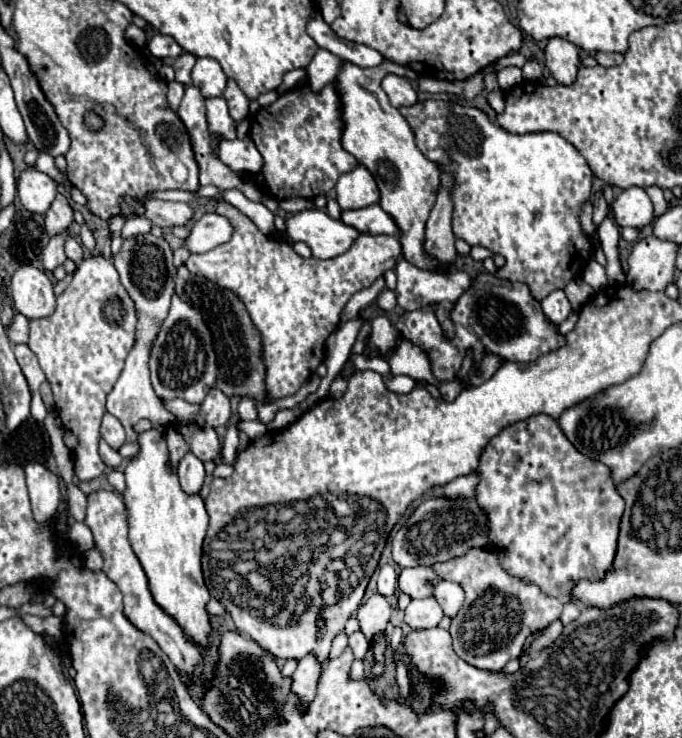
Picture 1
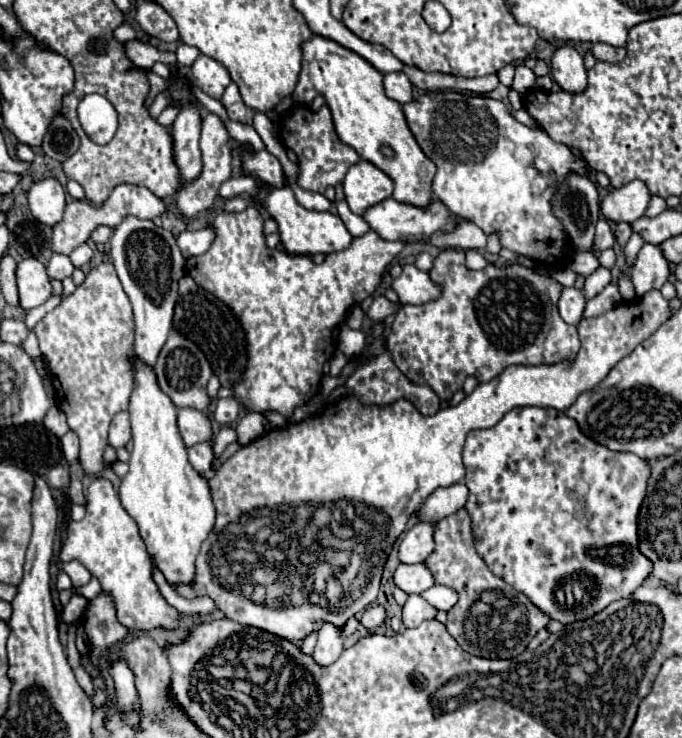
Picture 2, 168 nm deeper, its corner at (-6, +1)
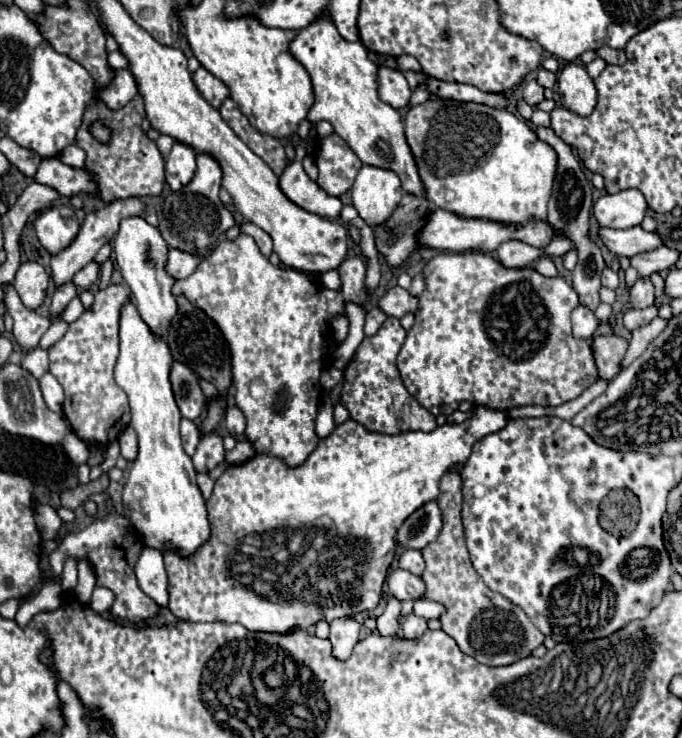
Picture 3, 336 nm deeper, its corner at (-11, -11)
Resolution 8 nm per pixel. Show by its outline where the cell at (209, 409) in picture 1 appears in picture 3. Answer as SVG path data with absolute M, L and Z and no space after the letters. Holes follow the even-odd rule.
M229 406L225 410L225 426L231 436L241 436L245 432L245 416L237 406Z

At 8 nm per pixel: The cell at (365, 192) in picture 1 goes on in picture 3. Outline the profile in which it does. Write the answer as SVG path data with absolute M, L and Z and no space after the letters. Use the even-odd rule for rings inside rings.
M363 166L359 170L351 194L353 206L369 226L387 220L403 196L399 176L377 166Z

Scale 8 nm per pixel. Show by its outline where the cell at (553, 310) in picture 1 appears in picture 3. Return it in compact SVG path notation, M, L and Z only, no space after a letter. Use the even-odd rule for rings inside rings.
M577 306L571 312L571 324L573 324L573 336L575 338L585 338L591 340L599 328L599 322L595 318L595 314L585 308L585 306Z

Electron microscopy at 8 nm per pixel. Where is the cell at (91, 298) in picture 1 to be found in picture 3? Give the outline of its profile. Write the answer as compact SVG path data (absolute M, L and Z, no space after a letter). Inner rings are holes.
M113 284L95 294L91 310L69 324L67 334L49 348L49 372L65 388L63 412L73 432L87 444L109 444L129 424L127 394L115 384L113 368L119 356L119 310L131 298L131 290Z

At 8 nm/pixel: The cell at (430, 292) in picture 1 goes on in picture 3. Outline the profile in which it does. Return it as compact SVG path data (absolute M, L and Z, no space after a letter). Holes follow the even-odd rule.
M393 286L391 290L385 292L383 298L379 298L377 306L387 316L403 318L407 312L415 312L417 310L417 298L413 298L407 290L403 290L399 286Z

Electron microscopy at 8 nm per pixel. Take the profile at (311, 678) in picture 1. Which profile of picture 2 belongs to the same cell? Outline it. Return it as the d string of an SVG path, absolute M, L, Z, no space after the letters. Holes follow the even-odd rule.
M350 618L346 628L342 628L342 632L338 632L338 628L334 628L332 624L324 624L318 632L318 642L316 642L316 648L314 648L314 662L318 666L330 666L332 662L338 660L338 656L342 654L342 644L344 640L354 634L358 628L358 620L356 618Z

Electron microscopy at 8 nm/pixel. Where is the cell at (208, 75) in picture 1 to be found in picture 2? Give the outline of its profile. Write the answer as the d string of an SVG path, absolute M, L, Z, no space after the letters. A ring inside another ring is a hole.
M198 56L196 62L192 64L192 76L194 76L194 84L206 92L208 96L220 100L224 88L232 82L230 80L230 72L216 60L208 58L208 56Z

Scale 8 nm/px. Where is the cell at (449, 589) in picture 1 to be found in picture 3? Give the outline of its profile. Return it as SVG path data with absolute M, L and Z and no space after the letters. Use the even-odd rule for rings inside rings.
M415 600L413 606L413 614L421 616L425 620L429 618L439 618L443 614L443 606L439 602L431 602L431 600Z

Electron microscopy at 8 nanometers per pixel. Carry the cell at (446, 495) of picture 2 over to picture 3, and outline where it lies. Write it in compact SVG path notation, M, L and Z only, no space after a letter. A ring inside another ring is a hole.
M435 500L423 504L417 508L397 530L397 544L403 548L413 548L413 550L423 550L427 544L435 540L441 528L441 512Z

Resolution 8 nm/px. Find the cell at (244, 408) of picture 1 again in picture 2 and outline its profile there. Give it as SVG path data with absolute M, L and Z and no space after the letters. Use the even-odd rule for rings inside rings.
M248 412L236 426L236 432L238 432L238 442L244 446L244 444L250 444L252 440L256 440L258 436L266 434L270 430L270 424L268 420L258 414L258 412Z

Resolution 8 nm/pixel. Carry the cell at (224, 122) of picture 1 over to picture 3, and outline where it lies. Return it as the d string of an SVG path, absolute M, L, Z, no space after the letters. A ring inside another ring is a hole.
M199 154L193 180L183 190L167 194L163 200L161 218L159 218L157 228L169 248L177 248L177 250L203 258L215 248L215 244L221 240L221 236L229 228L235 226L233 214L219 200L219 188L221 188L219 164L209 154Z

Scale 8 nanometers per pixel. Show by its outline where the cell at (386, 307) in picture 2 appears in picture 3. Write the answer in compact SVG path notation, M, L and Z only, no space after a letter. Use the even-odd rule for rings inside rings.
M379 308L367 310L367 312L365 312L365 326L363 326L363 332L365 332L367 336L373 336L373 334L381 328L381 324L383 324L385 318L387 318L387 316L383 316L383 312L379 312Z

